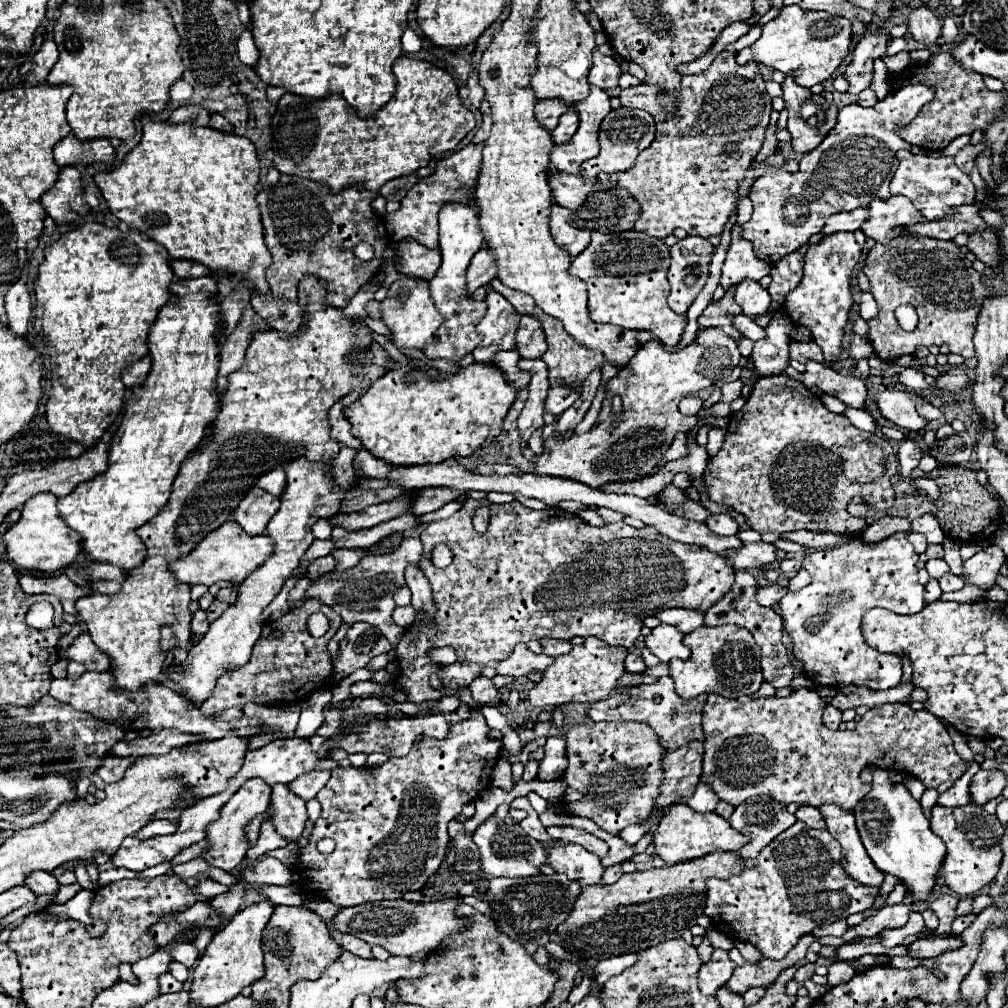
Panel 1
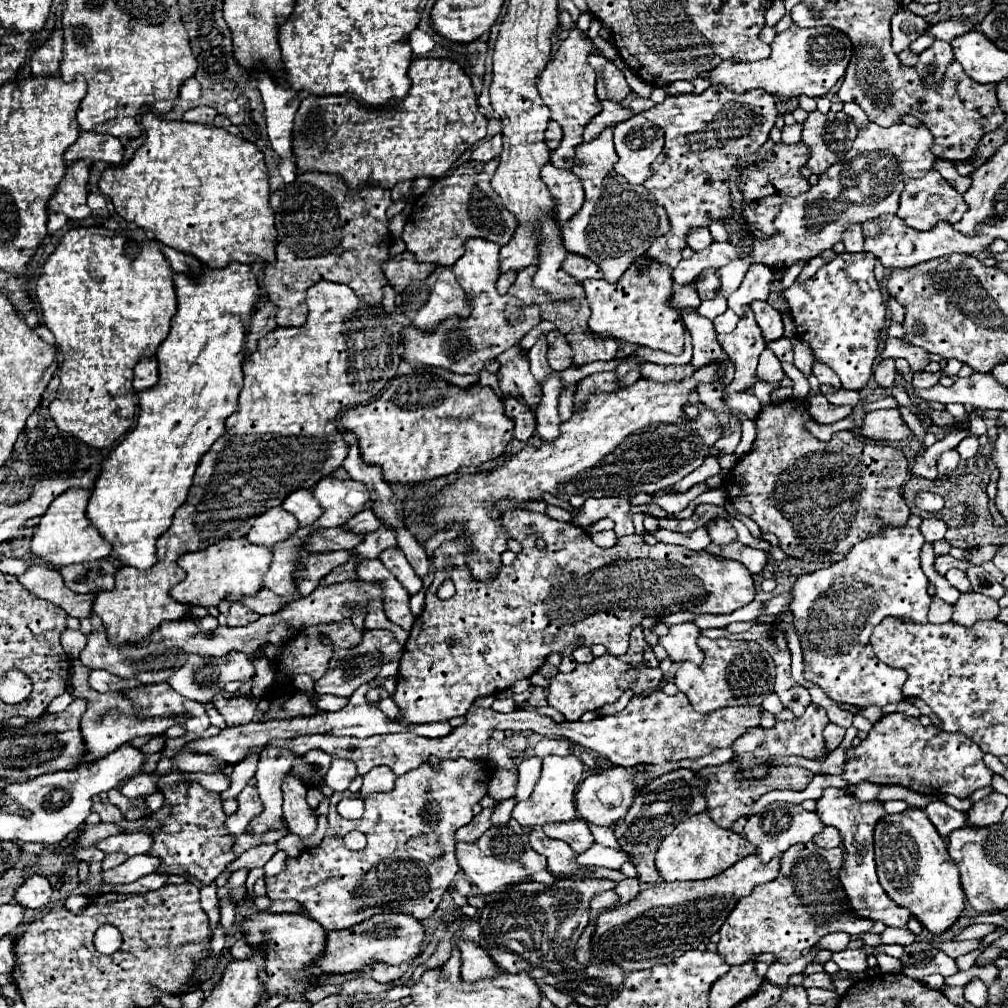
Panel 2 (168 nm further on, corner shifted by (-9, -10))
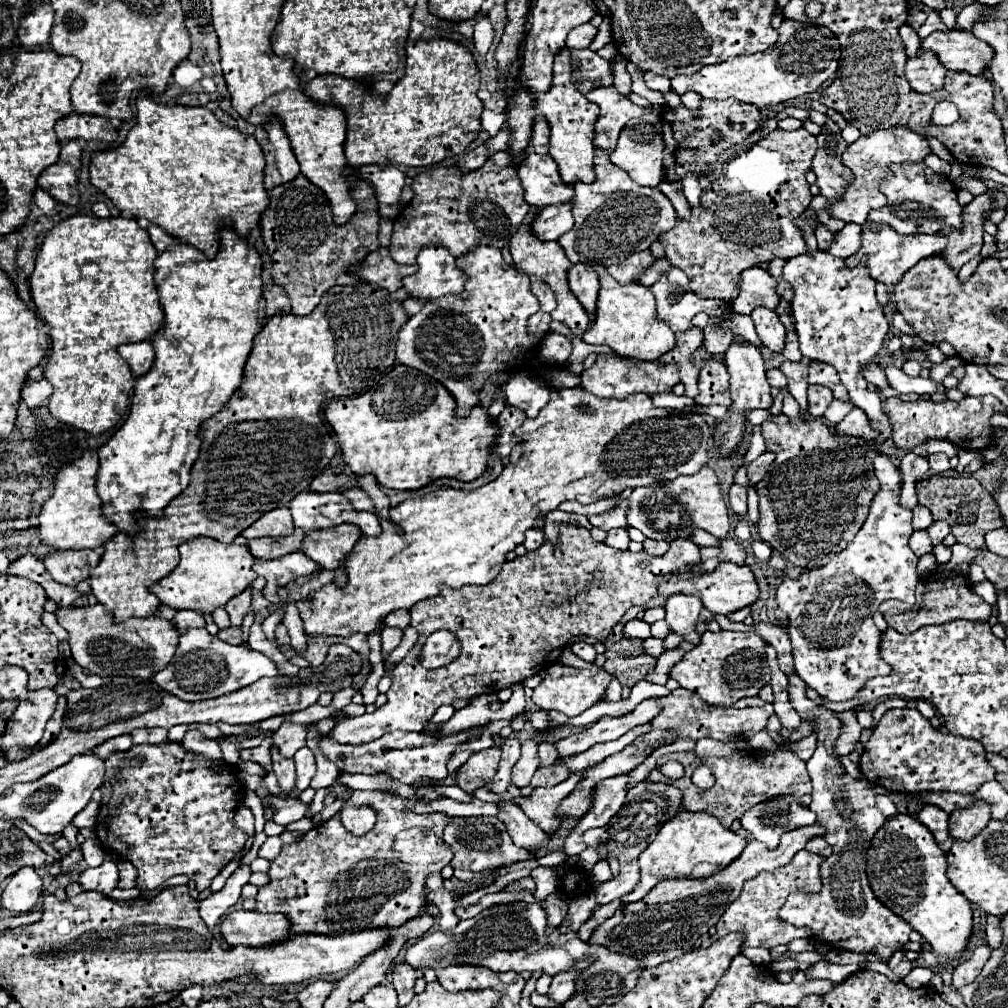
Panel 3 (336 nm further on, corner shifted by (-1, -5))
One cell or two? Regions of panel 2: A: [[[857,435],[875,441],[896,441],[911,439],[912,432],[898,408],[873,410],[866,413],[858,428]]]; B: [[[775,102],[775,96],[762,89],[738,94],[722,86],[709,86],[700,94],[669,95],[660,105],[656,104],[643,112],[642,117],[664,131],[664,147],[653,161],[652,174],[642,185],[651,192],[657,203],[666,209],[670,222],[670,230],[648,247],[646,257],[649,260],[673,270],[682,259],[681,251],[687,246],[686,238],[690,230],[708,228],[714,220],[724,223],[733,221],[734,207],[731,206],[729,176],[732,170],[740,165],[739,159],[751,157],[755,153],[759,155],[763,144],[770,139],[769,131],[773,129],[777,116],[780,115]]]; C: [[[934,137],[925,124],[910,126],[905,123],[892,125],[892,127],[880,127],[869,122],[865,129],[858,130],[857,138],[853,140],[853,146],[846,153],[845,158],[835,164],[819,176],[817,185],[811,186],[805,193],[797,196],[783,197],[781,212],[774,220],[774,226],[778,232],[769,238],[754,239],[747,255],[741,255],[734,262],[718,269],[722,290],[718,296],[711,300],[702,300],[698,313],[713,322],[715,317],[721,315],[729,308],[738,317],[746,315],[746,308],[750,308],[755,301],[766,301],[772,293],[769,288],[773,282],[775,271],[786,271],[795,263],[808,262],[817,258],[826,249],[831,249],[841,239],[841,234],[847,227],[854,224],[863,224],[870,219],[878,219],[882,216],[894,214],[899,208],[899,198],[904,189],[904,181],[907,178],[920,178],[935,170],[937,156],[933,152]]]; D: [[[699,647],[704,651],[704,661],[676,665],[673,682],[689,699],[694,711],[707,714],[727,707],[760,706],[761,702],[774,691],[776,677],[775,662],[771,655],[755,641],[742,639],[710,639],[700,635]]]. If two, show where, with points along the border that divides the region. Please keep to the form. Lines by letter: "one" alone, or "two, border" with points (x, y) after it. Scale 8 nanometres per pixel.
A: one
B: one
C: two, border (774, 271), (769, 266), (760, 262), (752, 263), (740, 284), (726, 298), (728, 307)
D: one

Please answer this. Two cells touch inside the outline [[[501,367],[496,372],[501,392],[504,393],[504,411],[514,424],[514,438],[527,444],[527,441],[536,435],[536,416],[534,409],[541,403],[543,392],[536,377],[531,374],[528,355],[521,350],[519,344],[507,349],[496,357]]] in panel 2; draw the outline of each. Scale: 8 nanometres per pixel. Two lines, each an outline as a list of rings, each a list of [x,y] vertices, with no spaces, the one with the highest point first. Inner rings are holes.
[[[519,344],[507,349],[496,357],[501,367],[496,372],[501,392],[534,410],[541,403],[543,392],[536,377],[531,374],[528,355]]]
[[[506,396],[504,411],[514,424],[514,438],[527,444],[536,435],[536,416],[534,410],[521,403],[515,397]]]

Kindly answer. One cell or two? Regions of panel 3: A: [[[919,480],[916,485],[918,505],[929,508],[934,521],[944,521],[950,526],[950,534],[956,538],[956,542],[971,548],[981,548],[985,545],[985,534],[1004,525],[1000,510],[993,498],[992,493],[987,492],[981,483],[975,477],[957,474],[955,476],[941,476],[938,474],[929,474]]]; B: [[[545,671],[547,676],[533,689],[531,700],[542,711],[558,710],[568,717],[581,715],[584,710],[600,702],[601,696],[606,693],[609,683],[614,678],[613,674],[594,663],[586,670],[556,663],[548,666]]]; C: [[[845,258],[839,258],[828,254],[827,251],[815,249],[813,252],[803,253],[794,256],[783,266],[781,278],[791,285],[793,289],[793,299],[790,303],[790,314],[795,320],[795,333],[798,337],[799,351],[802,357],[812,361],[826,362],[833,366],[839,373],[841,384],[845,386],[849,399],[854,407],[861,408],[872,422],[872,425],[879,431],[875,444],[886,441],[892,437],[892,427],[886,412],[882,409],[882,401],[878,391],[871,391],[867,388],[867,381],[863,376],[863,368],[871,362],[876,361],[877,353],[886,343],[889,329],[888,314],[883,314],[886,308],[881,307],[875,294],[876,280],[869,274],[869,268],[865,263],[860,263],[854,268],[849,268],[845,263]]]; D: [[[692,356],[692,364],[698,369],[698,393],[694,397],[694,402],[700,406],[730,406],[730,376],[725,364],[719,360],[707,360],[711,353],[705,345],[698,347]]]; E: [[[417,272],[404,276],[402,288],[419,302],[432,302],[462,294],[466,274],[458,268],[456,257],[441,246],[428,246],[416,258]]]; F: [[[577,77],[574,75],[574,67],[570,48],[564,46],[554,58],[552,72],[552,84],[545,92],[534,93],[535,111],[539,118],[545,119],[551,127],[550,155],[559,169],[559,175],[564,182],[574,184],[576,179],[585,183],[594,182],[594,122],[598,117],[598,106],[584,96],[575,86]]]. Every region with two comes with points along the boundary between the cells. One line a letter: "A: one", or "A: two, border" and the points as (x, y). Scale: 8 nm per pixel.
A: one
B: one
C: one
D: one
E: one
F: one

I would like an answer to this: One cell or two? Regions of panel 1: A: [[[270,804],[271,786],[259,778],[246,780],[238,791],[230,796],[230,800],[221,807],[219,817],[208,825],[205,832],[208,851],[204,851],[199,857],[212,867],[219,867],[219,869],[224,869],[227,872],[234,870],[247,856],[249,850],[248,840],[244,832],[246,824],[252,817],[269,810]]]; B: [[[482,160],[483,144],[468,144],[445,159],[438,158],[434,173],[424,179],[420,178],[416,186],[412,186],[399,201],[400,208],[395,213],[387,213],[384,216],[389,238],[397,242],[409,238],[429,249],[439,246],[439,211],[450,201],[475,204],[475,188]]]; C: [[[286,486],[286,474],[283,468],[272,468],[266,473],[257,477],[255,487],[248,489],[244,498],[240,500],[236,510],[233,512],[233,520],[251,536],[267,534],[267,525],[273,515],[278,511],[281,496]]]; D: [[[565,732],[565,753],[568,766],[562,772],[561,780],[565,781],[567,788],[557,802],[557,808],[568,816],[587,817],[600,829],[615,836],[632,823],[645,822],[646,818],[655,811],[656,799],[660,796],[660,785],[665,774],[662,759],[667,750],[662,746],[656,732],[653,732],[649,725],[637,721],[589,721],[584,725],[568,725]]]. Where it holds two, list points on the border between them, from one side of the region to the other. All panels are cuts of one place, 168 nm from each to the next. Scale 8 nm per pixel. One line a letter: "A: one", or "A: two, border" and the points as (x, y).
A: one
B: one
C: two, border (255, 486), (257, 485), (267, 490), (278, 498)
D: one

